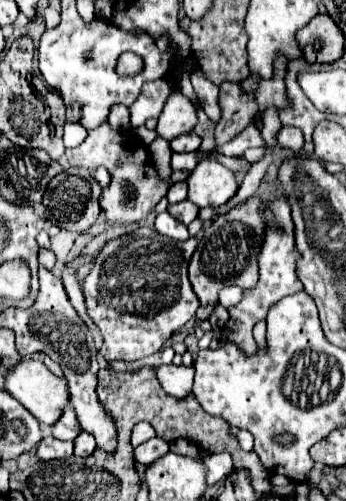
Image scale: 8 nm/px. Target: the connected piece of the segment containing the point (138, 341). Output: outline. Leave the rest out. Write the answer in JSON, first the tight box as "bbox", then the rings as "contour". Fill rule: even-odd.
{"bbox":[82,219,214,362],"contour":[[[214,219],[204,221],[199,233],[193,238],[184,240],[184,242],[164,238],[162,234],[158,234],[158,238],[156,238],[154,228],[140,226],[130,234],[108,240],[98,250],[98,254],[94,256],[94,266],[82,282],[82,292],[84,292],[88,316],[94,320],[94,324],[102,332],[104,342],[102,342],[100,354],[108,362],[114,362],[114,360],[134,362],[134,360],[140,360],[140,358],[146,358],[150,354],[160,352],[164,342],[174,332],[178,332],[190,318],[196,316],[200,302],[198,302],[198,298],[190,286],[190,280],[188,280],[188,262],[190,262],[196,246],[198,246],[198,242],[203,238],[205,226],[212,224],[213,221]]]}

